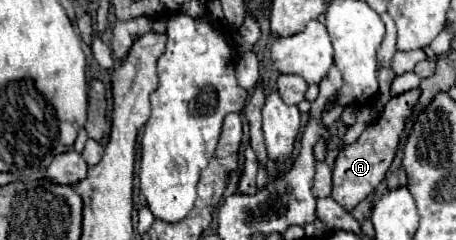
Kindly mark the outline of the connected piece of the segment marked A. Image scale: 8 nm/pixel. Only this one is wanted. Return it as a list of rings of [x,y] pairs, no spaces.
[[[409,90],[401,96],[395,96],[387,102],[385,110],[381,112],[381,116],[369,124],[363,134],[359,136],[359,140],[351,146],[345,146],[333,166],[333,200],[337,200],[347,212],[351,212],[361,200],[367,198],[367,194],[371,194],[377,184],[385,178],[385,172],[389,170],[393,158],[395,158],[395,150],[399,146],[399,138],[401,132],[405,128],[405,120],[413,108],[413,104],[419,98],[419,90]]]

